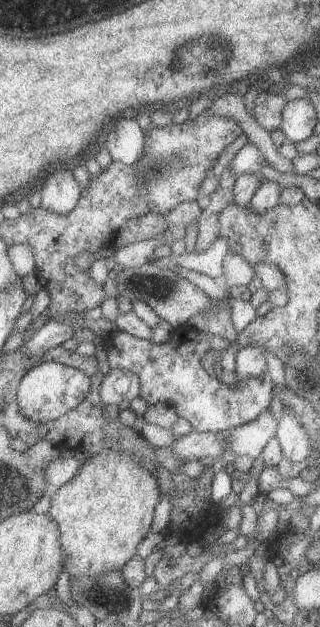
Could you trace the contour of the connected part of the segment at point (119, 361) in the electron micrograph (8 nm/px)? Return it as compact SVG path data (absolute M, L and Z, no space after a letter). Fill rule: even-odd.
M127 331L109 335L105 340L106 355L112 370L136 372L142 380L142 397L151 405L159 403L175 407L181 418L186 418L199 432L224 433L255 422L277 395L277 386L269 374L259 378L241 379L237 389L231 389L220 379L211 377L203 365L203 357L209 350L227 349L232 342L225 337L209 334L209 339L193 341L183 332L175 333L169 343L155 344L151 340L135 338ZM176 334L179 335L177 345Z

